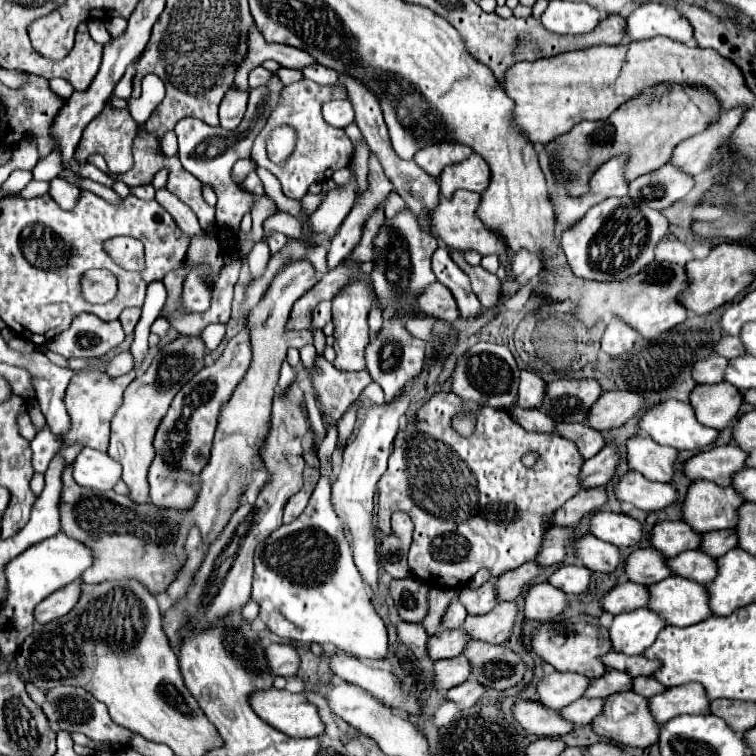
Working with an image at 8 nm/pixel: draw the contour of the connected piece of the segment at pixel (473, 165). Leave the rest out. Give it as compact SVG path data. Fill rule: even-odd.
M473 153L469 159L445 167L445 171L439 177L439 187L443 197L453 197L453 193L459 189L483 193L489 185L489 179L491 179L489 165L483 161L483 157Z

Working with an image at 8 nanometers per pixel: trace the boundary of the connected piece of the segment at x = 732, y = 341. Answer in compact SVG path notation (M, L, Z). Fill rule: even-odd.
M721 337L715 343L715 353L721 357L727 357L727 359L733 359L733 357L745 355L745 347L739 337Z

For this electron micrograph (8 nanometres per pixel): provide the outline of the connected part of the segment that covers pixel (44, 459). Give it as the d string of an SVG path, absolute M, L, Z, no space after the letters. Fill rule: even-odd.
M45 427L43 431L39 431L35 435L35 439L31 441L31 449L33 449L33 469L37 473L45 473L47 465L51 461L51 457L57 453L59 449L59 441L53 437L53 433L49 431L49 427Z

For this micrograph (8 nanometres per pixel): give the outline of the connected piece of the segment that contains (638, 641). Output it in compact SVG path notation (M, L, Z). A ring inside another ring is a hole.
M649 609L619 613L609 625L611 647L623 655L641 655L665 627L665 621Z

